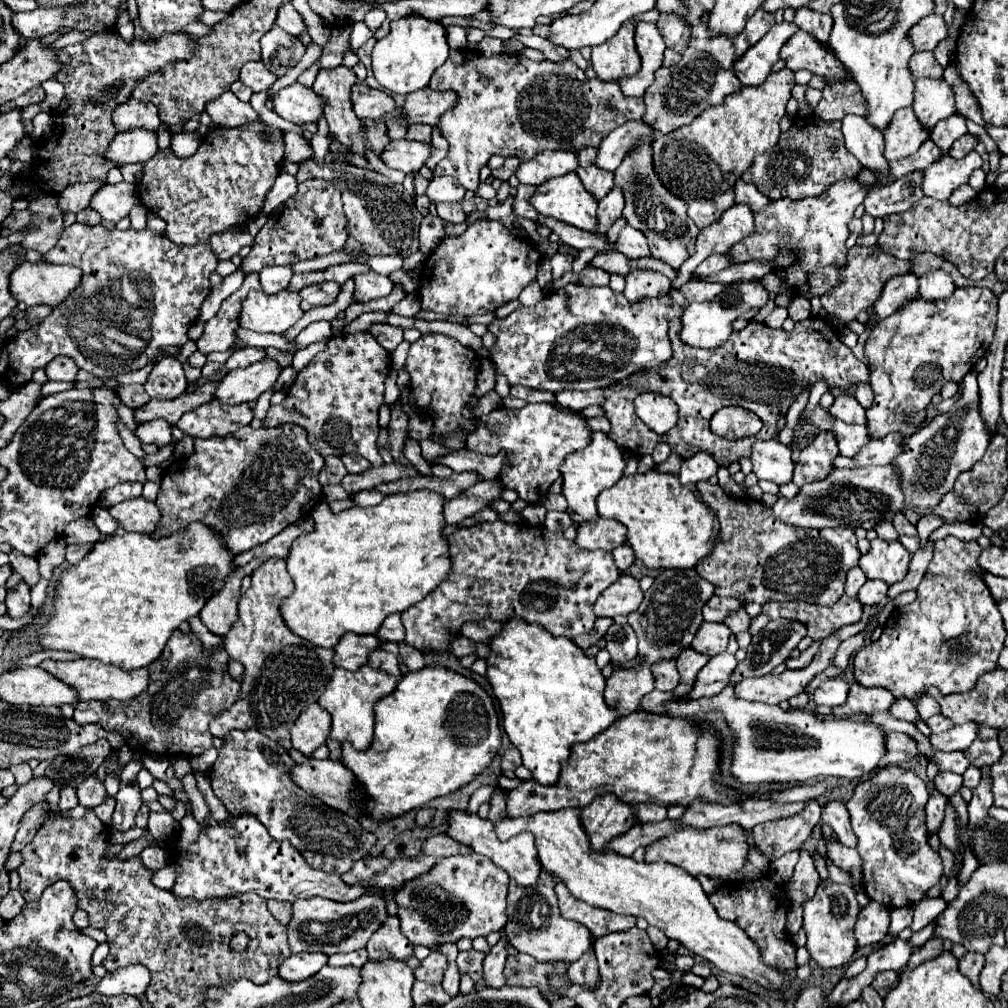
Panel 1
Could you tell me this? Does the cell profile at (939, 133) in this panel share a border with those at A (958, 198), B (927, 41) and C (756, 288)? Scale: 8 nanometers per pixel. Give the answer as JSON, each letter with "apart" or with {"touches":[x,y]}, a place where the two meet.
{"A":"apart","B":"apart","C":"apart"}

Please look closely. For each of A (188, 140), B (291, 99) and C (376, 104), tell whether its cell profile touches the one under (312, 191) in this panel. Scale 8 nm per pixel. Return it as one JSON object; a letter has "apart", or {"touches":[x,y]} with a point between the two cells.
{"A":"apart","B":"apart","C":"apart"}

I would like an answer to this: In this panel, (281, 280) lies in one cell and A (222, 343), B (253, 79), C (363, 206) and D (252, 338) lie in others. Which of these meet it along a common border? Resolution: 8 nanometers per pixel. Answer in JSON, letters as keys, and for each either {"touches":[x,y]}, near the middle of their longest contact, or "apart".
{"A":{"touches":[260,281]},"B":"apart","C":"apart","D":"apart"}

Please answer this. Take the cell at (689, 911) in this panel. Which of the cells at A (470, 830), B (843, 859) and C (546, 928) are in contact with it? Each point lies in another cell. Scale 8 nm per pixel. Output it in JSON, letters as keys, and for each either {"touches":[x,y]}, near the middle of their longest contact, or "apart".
{"A":{"touches":[517,835]},"B":"apart","C":{"touches":[550,874]}}

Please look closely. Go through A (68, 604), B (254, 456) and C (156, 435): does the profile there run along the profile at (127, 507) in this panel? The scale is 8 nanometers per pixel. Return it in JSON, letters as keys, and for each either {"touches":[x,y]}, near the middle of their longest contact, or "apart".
{"A":{"touches":[135,531]},"B":{"touches":[159,512]},"C":"apart"}

